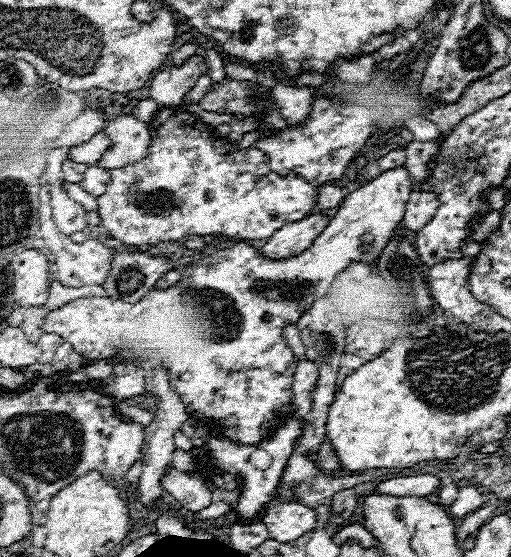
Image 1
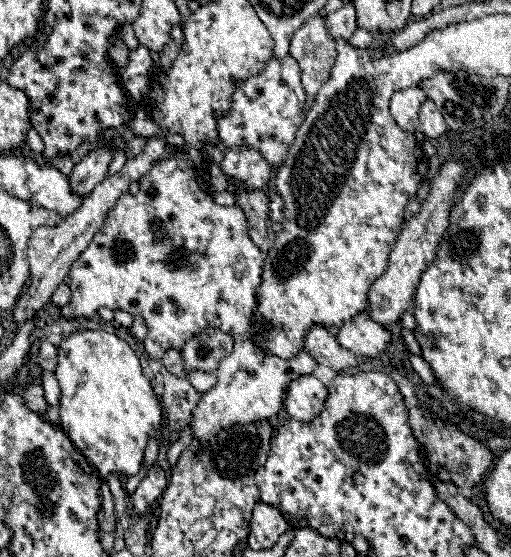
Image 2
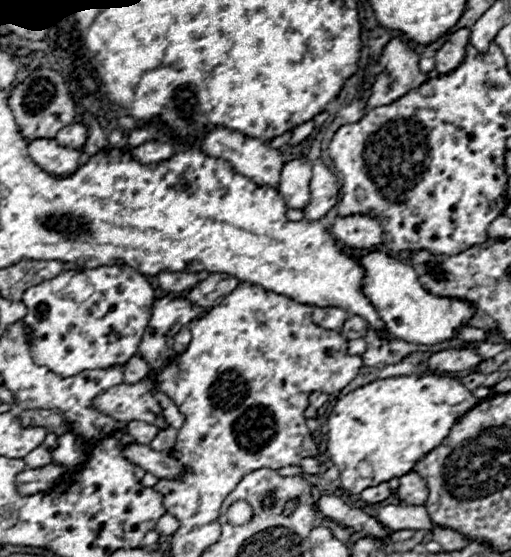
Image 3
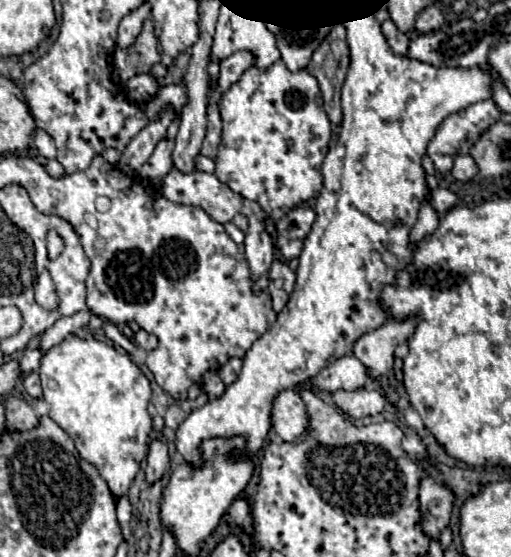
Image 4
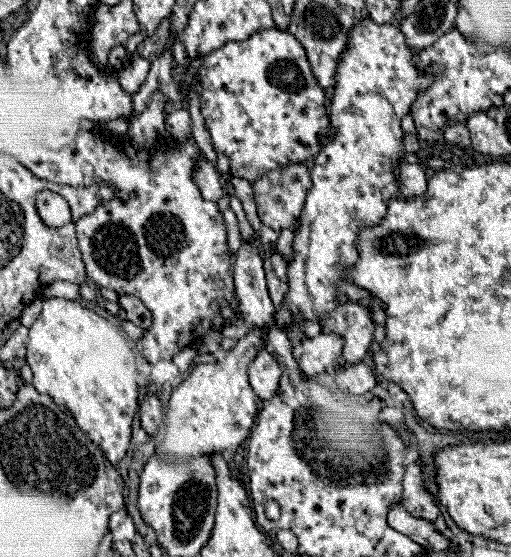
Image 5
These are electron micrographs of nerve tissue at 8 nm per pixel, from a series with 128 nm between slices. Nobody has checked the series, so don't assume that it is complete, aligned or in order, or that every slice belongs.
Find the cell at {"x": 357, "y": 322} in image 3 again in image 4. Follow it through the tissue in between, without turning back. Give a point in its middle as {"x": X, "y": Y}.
{"x": 212, "y": 385}

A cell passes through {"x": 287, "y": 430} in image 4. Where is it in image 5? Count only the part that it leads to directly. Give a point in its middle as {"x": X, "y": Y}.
{"x": 264, "y": 373}

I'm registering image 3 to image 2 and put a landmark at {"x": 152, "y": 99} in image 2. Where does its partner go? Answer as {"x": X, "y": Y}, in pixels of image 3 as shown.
{"x": 98, "y": 424}

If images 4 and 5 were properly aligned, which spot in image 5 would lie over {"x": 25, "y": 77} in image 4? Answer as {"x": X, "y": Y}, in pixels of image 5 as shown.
{"x": 8, "y": 54}

